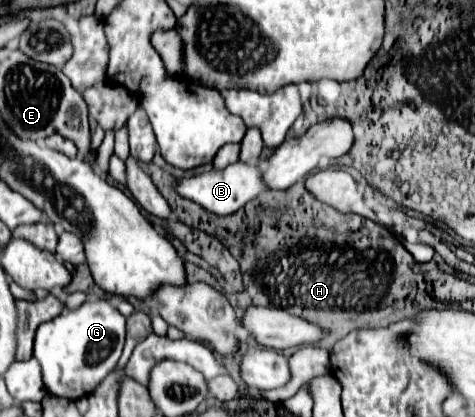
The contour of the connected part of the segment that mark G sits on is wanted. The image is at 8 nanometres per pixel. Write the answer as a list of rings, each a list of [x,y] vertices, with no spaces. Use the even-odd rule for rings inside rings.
[[[106,299],[84,301],[74,311],[64,311],[38,327],[34,357],[42,365],[44,385],[56,397],[80,399],[96,389],[114,369],[124,345],[124,315]]]

